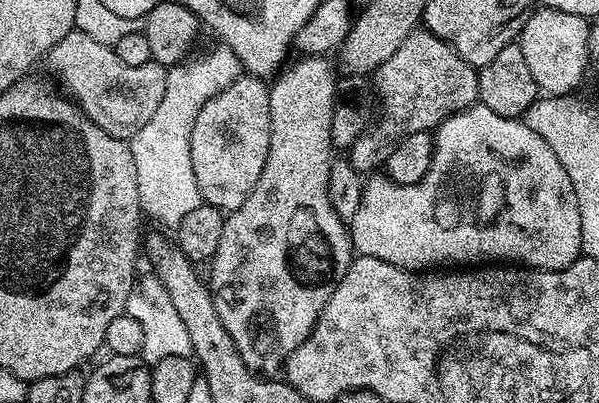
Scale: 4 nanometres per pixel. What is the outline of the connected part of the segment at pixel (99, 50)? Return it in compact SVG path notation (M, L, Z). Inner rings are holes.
M76 28L49 50L48 62L50 72L61 78L60 89L95 125L111 136L126 140L132 139L155 116L155 108L163 104L163 92L167 92L167 80L171 76L166 67L154 61L134 66L123 64L112 46L99 44Z

